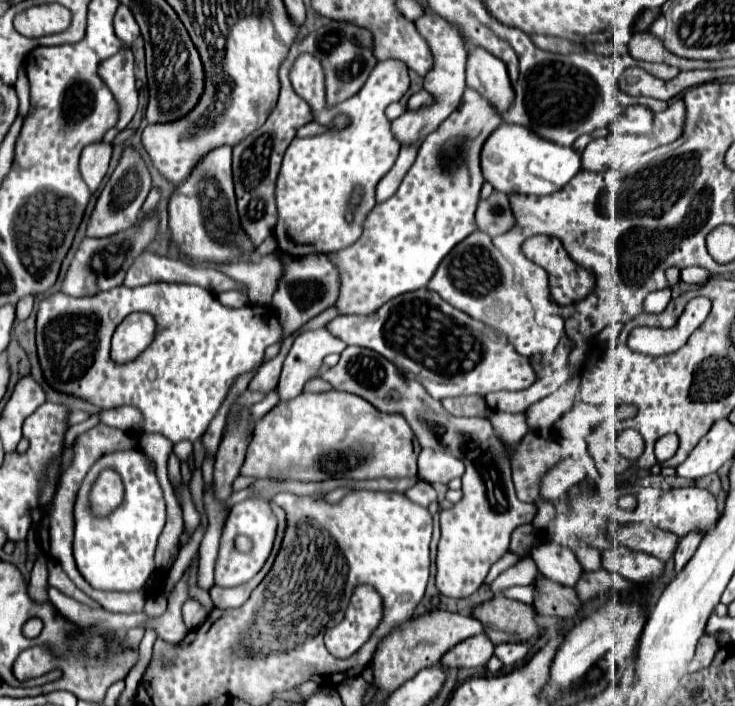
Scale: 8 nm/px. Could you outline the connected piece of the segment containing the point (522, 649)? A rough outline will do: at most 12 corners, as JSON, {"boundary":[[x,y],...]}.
{"boundary":[[528,644],[496,646],[494,656],[506,668],[520,666]]}

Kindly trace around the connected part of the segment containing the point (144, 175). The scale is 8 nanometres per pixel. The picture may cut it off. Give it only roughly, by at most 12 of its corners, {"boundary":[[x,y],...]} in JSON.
{"boundary":[[126,148],[92,212],[86,236],[132,228],[150,172]]}

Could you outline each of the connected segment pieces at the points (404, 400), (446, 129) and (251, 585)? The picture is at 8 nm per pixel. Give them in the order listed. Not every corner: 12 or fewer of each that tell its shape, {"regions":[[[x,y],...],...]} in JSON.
{"regions":[[[348,346],[322,376],[422,446],[464,458],[442,510],[436,586],[466,598],[536,508],[516,498],[488,418],[444,412],[374,350]],[[474,88],[364,236],[332,254],[342,314],[426,288],[476,230],[502,120]],[[272,556],[248,582],[234,588],[212,586],[216,608],[242,606],[272,568]]]}

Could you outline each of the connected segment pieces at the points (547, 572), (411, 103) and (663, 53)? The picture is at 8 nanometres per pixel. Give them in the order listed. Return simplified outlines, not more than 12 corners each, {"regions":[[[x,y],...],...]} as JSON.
{"regions":[[[542,544],[532,550],[538,572],[574,588],[582,566],[574,552]],[[416,92],[408,100],[410,110],[432,104],[428,92]],[[650,32],[634,34],[628,48],[636,60],[666,58],[662,40]]]}

